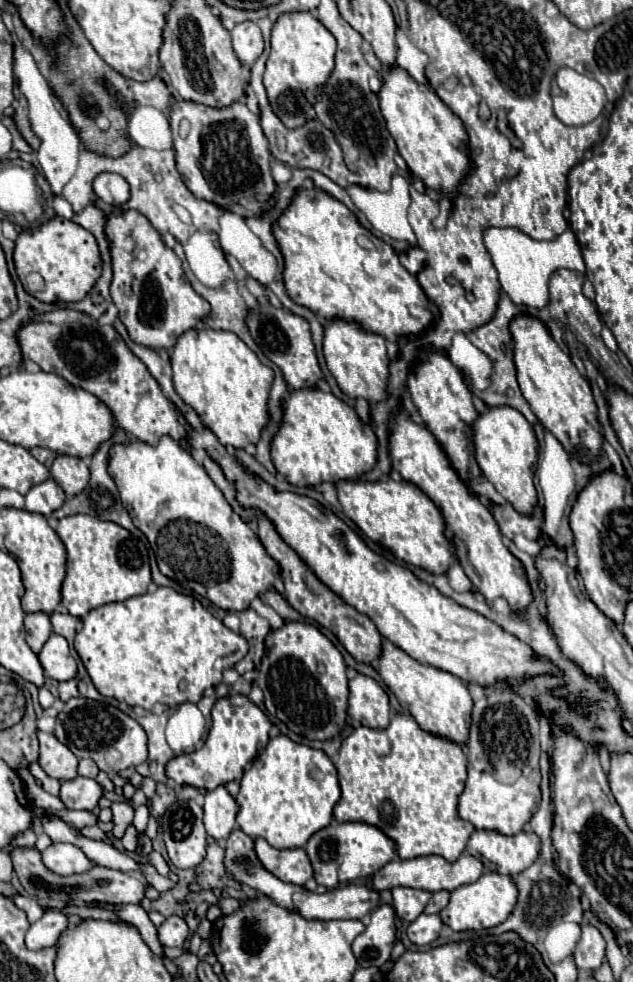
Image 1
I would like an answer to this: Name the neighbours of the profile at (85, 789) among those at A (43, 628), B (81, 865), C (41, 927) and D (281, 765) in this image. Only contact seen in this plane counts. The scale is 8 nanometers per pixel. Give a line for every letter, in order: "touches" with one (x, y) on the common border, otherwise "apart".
A: apart
B: apart
C: apart
D: apart

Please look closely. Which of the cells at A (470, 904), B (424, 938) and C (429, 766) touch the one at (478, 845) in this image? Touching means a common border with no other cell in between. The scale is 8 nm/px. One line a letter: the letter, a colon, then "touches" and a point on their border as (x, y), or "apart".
A: touches (499, 873)
B: apart
C: touches (468, 839)

